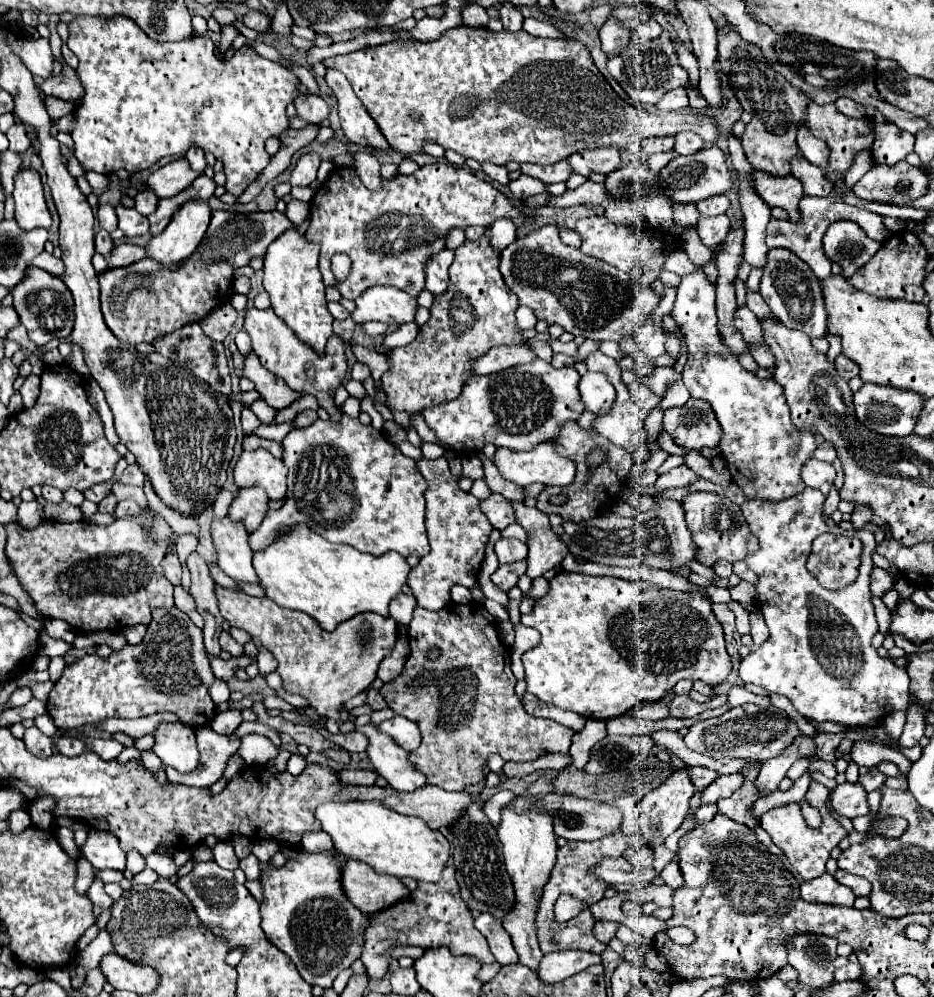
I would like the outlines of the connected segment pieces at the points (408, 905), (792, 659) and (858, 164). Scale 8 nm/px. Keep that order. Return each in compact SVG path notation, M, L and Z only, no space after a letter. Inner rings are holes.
M445 867L443 877L437 883L419 883L409 901L399 901L397 905L369 917L363 961L371 979L381 979L385 975L391 961L387 951L395 945L417 945L423 949L447 945L453 955L471 955L483 965L495 963L485 937L473 927L473 915L459 895L455 872L453 867Z
M805 487L799 495L789 497L789 499L785 499L785 501L779 501L779 503L769 503L769 501L745 501L745 503L741 505L743 517L745 517L745 521L747 521L749 529L751 529L751 533L759 539L759 551L753 553L753 555L747 555L745 563L759 575L759 583L757 583L757 599L759 599L759 601L757 601L757 605L759 605L761 613L763 613L763 617L765 617L765 623L767 623L767 627L769 627L771 637L769 637L759 649L751 651L747 657L741 659L739 677L743 679L743 683L753 683L753 685L765 687L765 689L771 691L771 693L785 695L785 697L793 703L793 707L795 707L803 717L807 717L807 719L813 719L813 721L837 721L837 723L843 723L843 725L847 725L847 727L863 727L863 725L869 725L869 723L873 723L873 721L879 721L879 719L883 719L883 717L887 717L887 715L891 715L891 713L895 713L895 711L899 711L899 709L907 709L907 705L909 705L909 675L907 675L905 667L897 667L891 659L879 657L879 653L871 647L871 637L877 633L877 619L875 619L875 611L873 611L873 603L871 603L871 589L869 589L869 585L871 585L871 569L875 567L875 565L873 565L873 559L871 559L873 553L875 553L875 537L873 537L873 533L871 533L869 529L845 531L845 529L839 527L839 525L837 525L837 527L829 527L829 525L823 521L823 517L821 517L821 513L823 513L823 501L825 501L825 495L823 495L823 493ZM821 533L837 533L837 535L857 537L857 539L863 541L861 571L859 571L857 581L855 581L853 585L849 585L847 589L829 591L829 589L821 587L819 581L817 581L817 579L807 571L807 567L805 567L805 561L807 561L807 557L809 557L811 541L813 541L817 535L821 535Z
M865 149L863 153L855 155L855 161L851 165L851 169L845 175L845 183L847 183L847 191L851 191L851 187L871 169L871 149Z

